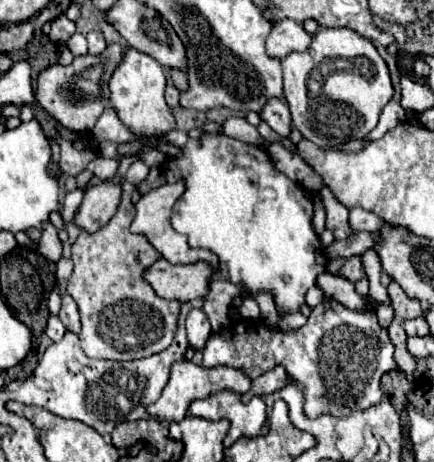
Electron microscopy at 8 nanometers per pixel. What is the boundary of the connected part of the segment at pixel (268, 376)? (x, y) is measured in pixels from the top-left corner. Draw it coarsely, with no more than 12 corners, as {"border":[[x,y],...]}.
{"border":[[284,367],[260,375],[250,391],[242,395],[248,403],[252,397],[270,395],[282,389],[288,379]]}

